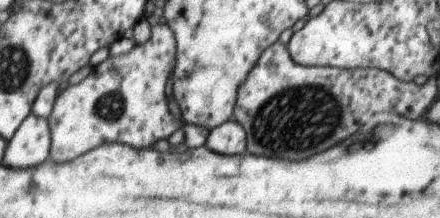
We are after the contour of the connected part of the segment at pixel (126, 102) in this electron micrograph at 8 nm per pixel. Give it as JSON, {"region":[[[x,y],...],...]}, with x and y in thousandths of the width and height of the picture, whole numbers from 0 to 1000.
{"region":[[[357,110],[339,128],[339,170],[323,202],[305,211],[277,252],[245,257],[209,312],[207,330],[173,390],[148,390],[127,454],[111,569],[120,615],[116,734],[123,743],[159,743],[195,706],[195,688],[218,679],[232,651],[282,651],[305,679],[336,679],[355,642],[382,633],[395,596],[414,583],[414,546],[395,541],[382,505],[377,468],[377,358],[400,303],[400,174],[377,110]]]}

